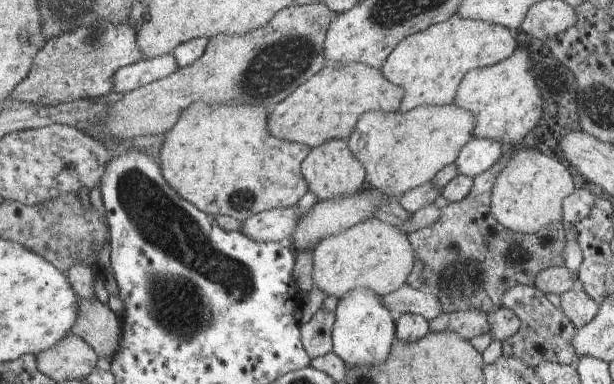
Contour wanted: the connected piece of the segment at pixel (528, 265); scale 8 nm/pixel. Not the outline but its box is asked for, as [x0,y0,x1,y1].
[408,146,567,313]

